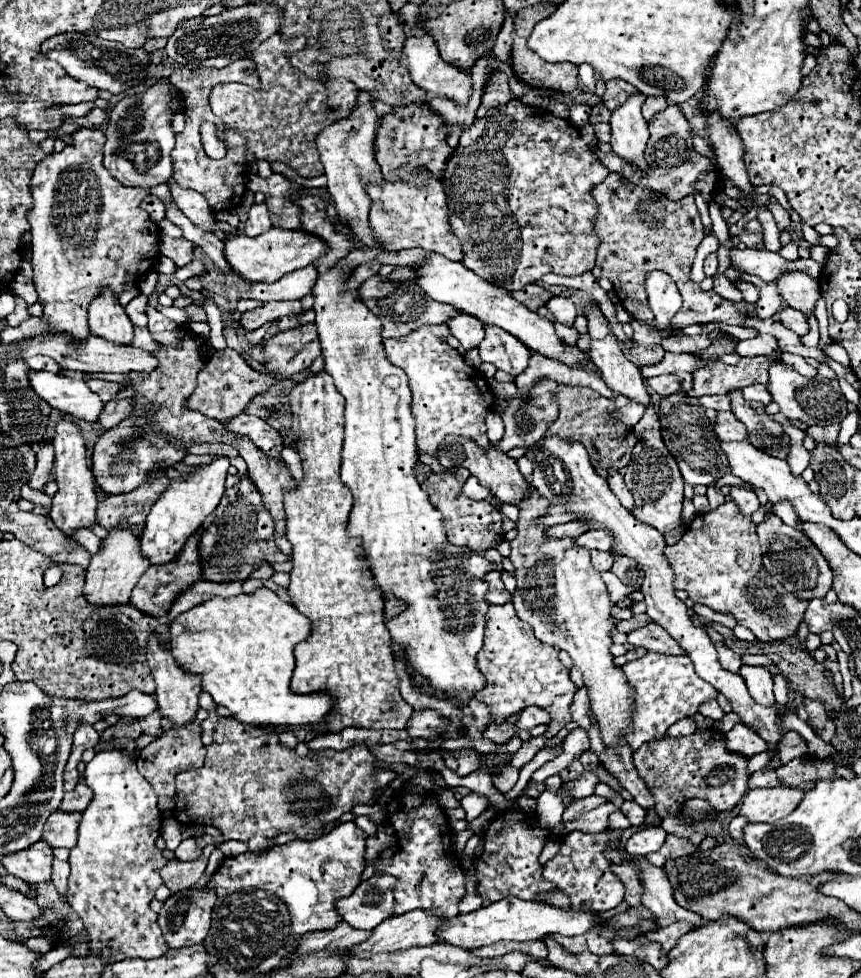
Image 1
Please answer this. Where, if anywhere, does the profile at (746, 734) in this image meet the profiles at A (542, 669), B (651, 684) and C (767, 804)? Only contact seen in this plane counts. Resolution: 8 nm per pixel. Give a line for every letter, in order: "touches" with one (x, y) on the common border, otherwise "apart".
A: apart
B: apart
C: apart

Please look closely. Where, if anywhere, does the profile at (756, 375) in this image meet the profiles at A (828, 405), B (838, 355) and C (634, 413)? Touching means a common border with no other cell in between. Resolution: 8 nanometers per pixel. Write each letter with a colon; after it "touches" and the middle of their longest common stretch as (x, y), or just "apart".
A: touches (768, 373)
B: apart
C: apart

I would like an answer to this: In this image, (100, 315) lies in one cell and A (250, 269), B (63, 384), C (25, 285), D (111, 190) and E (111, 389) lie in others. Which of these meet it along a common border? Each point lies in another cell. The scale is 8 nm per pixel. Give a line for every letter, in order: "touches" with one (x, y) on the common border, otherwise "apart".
A: apart
B: apart
C: apart
D: touches (91, 302)
E: apart

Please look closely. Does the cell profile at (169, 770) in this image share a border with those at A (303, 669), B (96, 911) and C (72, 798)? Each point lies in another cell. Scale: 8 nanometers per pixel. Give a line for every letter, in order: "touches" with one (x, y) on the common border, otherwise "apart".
A: apart
B: touches (144, 778)
C: apart

